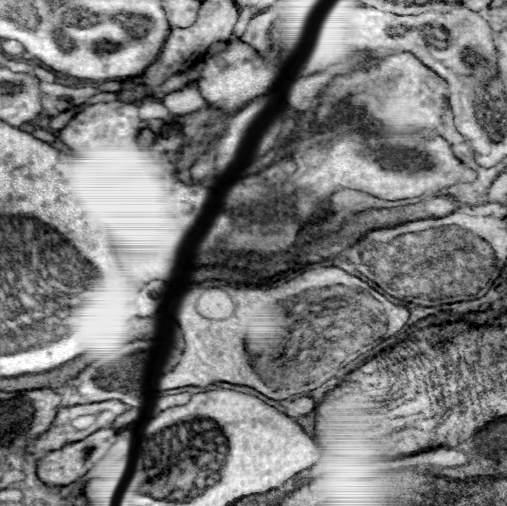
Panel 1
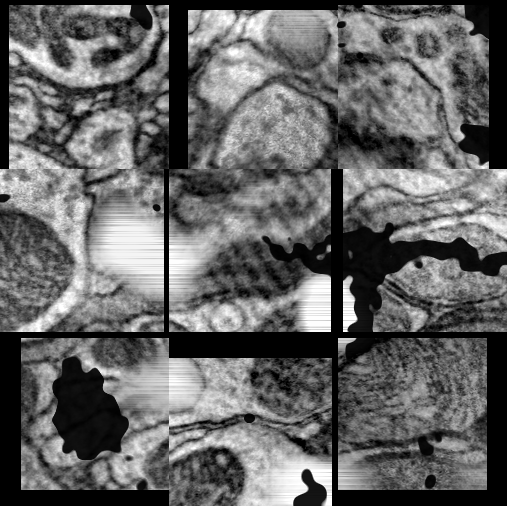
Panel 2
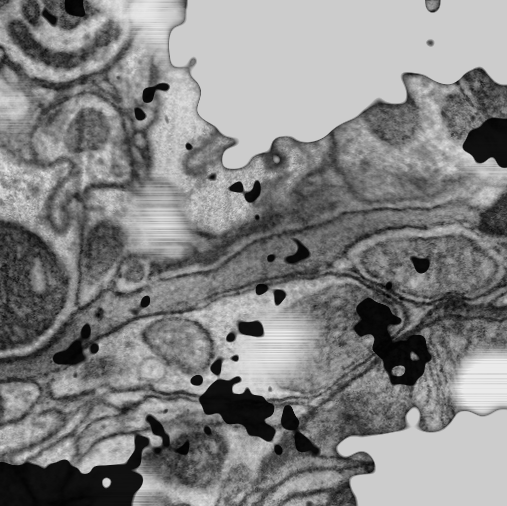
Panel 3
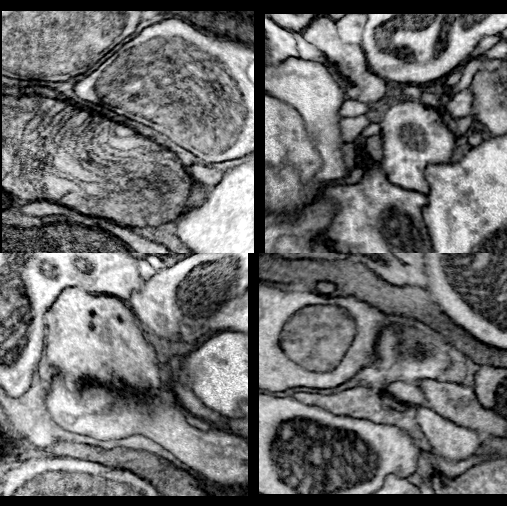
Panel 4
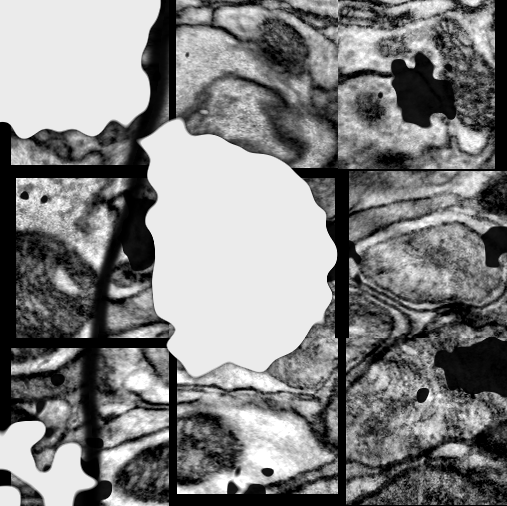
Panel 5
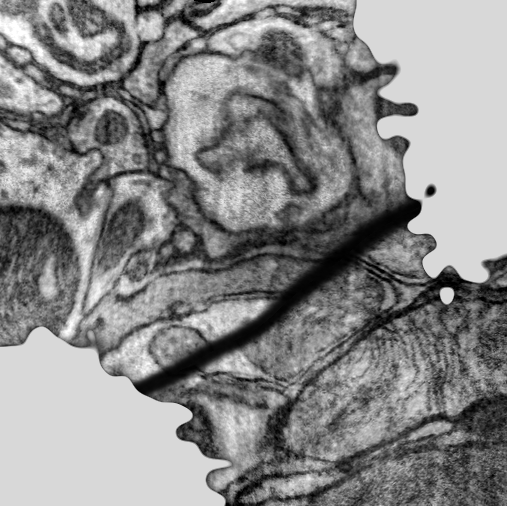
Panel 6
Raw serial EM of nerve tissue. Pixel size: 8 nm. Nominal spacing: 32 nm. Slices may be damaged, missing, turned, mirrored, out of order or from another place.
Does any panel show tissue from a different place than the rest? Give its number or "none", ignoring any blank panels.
none

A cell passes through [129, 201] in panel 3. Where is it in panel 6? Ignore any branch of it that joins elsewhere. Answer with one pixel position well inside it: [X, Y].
[137, 215]

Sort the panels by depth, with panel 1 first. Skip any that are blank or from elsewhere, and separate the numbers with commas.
1, 2, 4, 5, 6, 3

